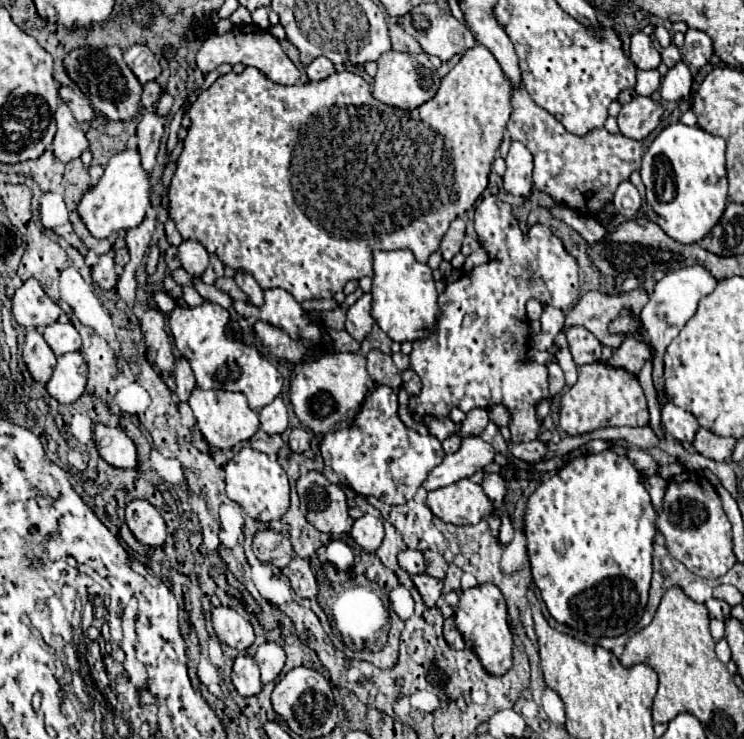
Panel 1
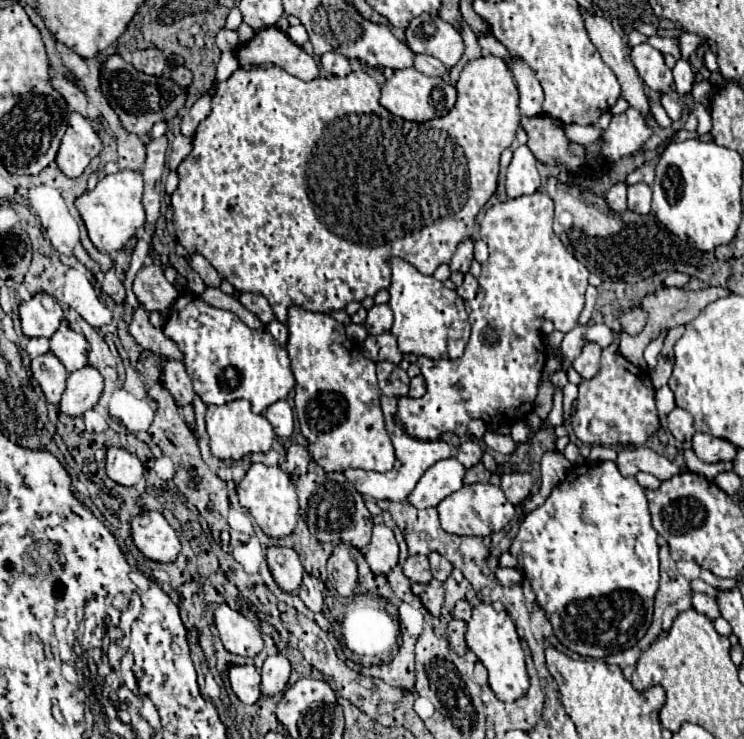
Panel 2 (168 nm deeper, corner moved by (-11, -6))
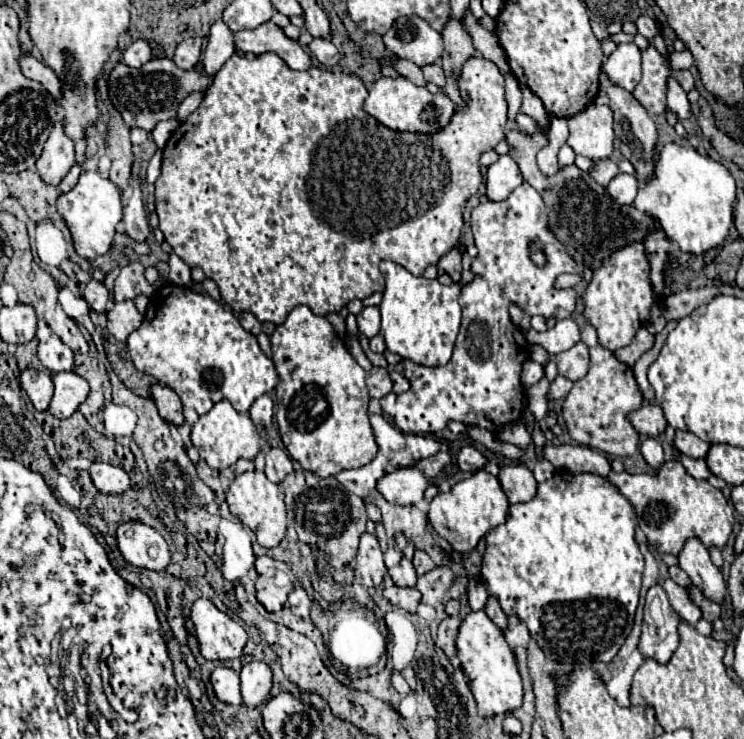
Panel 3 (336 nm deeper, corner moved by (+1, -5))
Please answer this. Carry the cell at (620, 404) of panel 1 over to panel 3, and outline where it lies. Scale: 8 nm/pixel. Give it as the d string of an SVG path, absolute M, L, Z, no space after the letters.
M592 325L582 329L582 341L590 347L590 369L586 377L574 383L572 391L564 399L562 417L566 429L576 443L590 449L598 449L616 457L632 455L638 449L640 433L630 423L630 413L642 407L642 391L636 385L632 369L620 363L610 349L600 345Z

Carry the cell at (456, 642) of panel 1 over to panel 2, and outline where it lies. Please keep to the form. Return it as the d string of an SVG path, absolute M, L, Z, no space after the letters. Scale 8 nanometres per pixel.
M452 618L448 624L448 642L450 642L450 648L460 656L468 650L464 634L466 634L466 622Z

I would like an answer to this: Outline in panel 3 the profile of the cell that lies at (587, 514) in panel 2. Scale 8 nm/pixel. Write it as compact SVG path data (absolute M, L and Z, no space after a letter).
M556 471L548 481L538 485L538 493L532 501L510 505L506 523L498 525L496 529L492 529L488 533L488 545L486 545L486 553L484 553L484 559L482 559L480 579L486 585L488 593L498 597L506 615L514 613L528 625L530 635L536 639L536 643L540 645L540 649L546 653L548 659L558 661L558 663L572 663L572 665L576 665L576 663L590 665L590 661L612 661L614 655L618 653L618 649L622 647L622 643L626 641L626 637L632 631L634 613L636 613L636 607L638 607L638 593L640 593L642 571L644 571L644 557L642 557L642 553L638 549L638 543L634 539L634 529L636 529L636 513L634 513L632 503L606 477L600 477L600 475L594 475L594 473L572 475L572 473Z

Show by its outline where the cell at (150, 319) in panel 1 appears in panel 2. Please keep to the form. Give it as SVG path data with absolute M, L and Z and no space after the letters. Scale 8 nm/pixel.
M176 360L166 362L166 368L162 372L162 384L172 394L172 398L176 400L178 406L192 404L192 400L194 400L192 380L188 378L182 362L176 362Z

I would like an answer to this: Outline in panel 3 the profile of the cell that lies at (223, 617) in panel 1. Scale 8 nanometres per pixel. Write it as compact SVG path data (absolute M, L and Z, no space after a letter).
M198 599L192 607L192 621L200 643L200 653L212 661L236 659L248 641L246 631L210 599Z

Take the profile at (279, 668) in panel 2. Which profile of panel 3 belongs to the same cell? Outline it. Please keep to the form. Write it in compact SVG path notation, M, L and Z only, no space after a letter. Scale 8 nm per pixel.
M264 661L246 663L240 671L240 687L242 687L242 701L248 707L262 705L272 687L272 669Z

